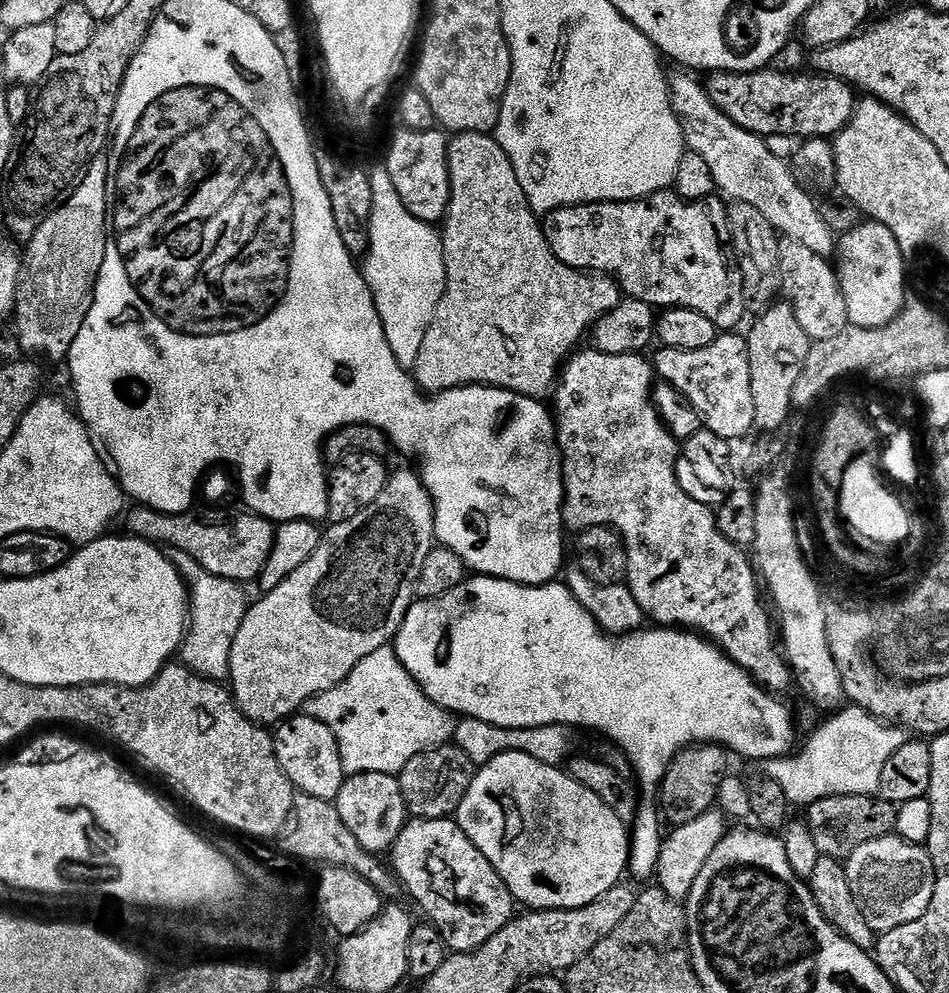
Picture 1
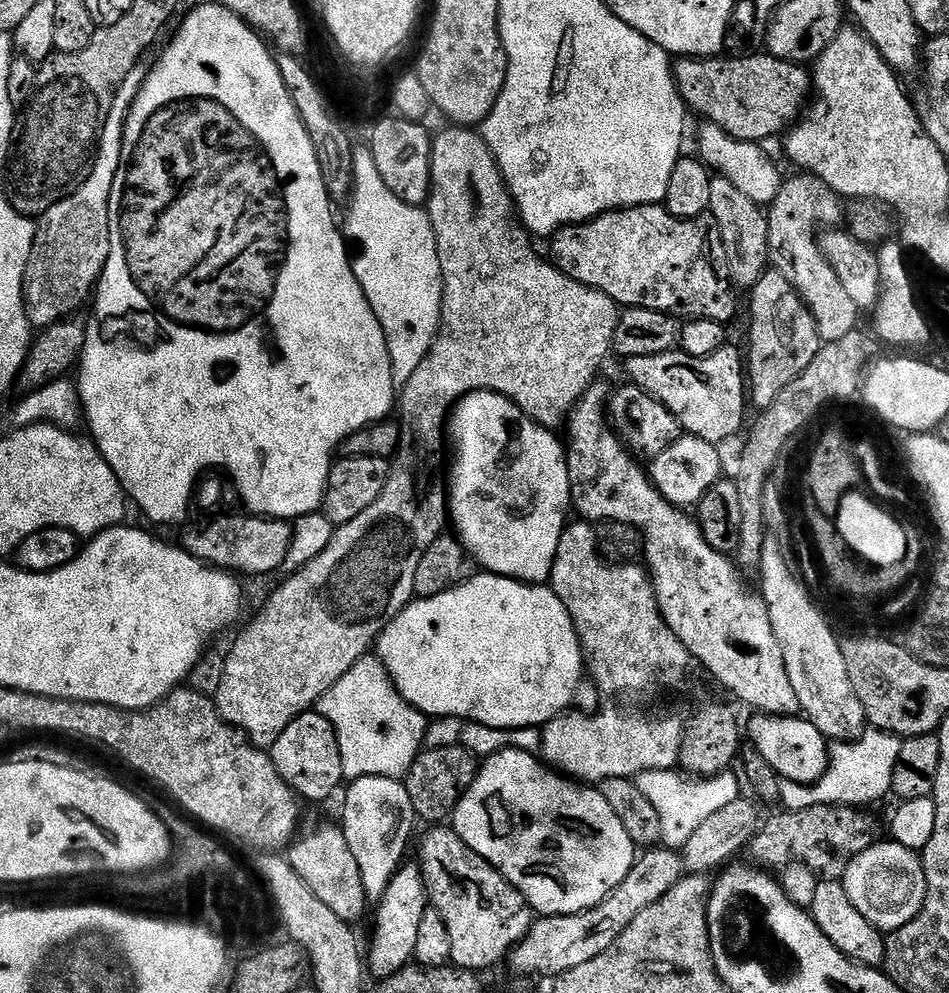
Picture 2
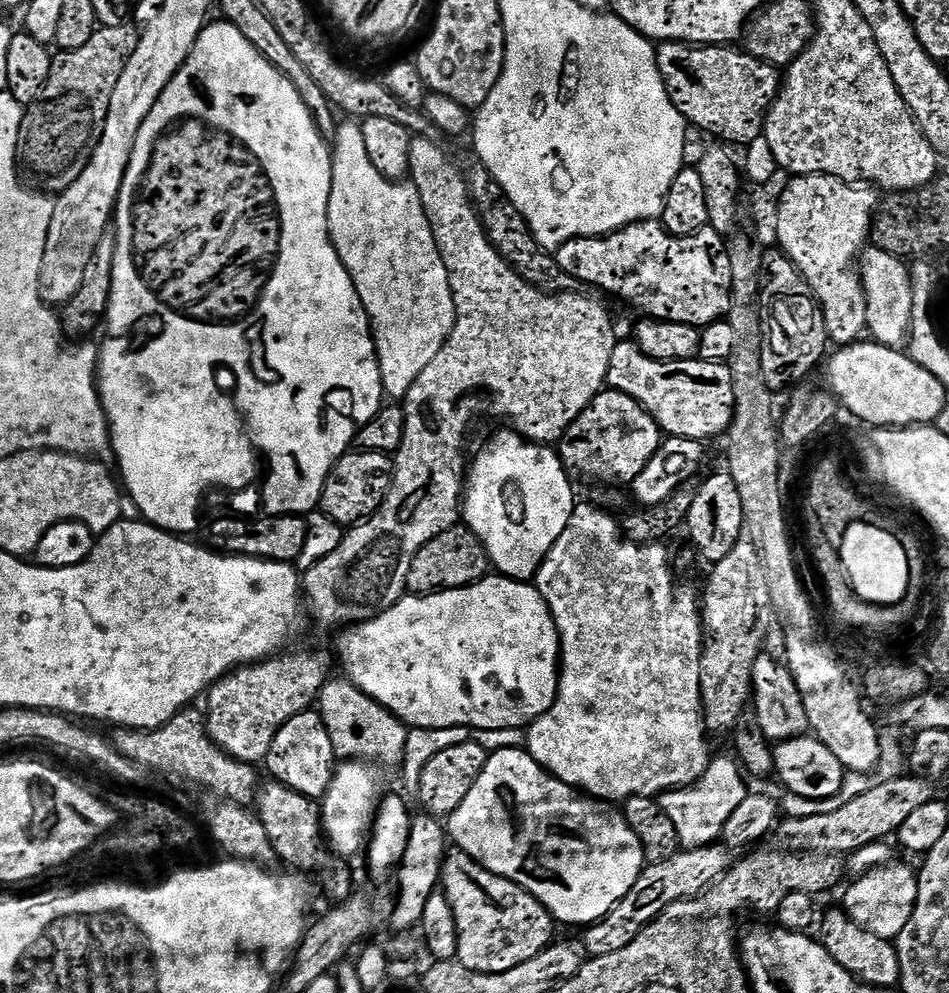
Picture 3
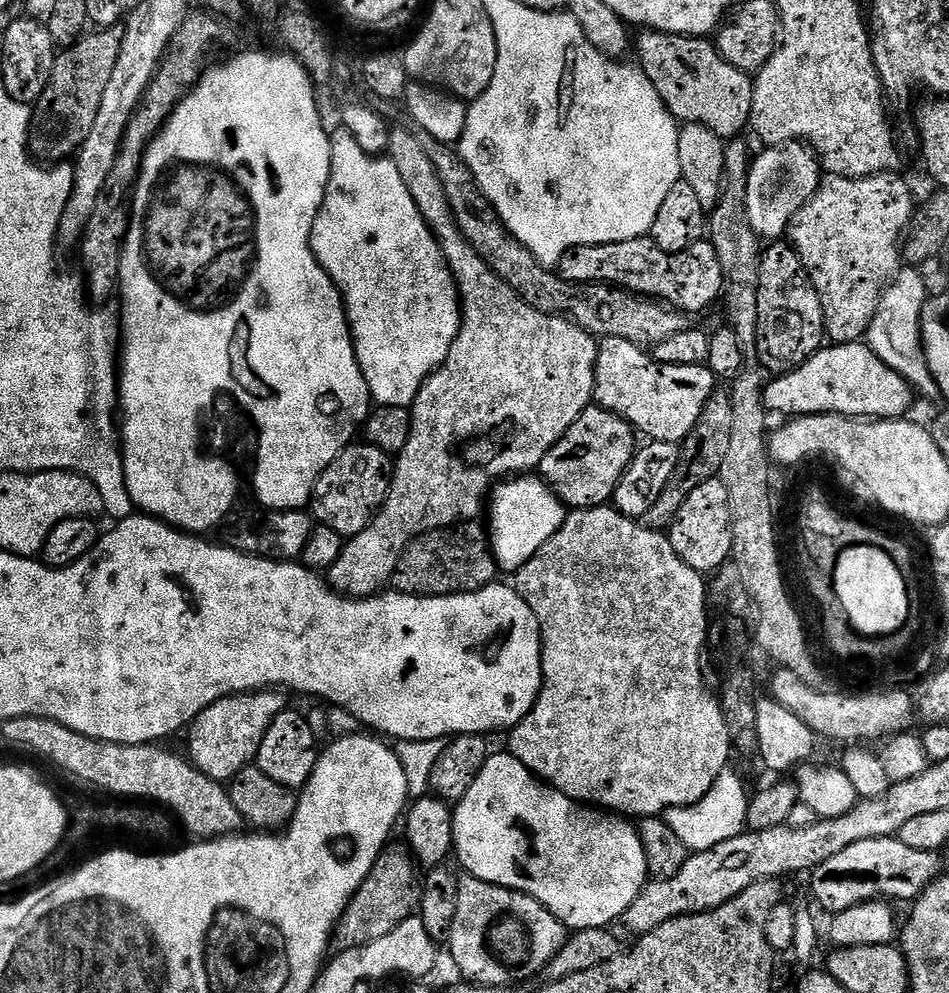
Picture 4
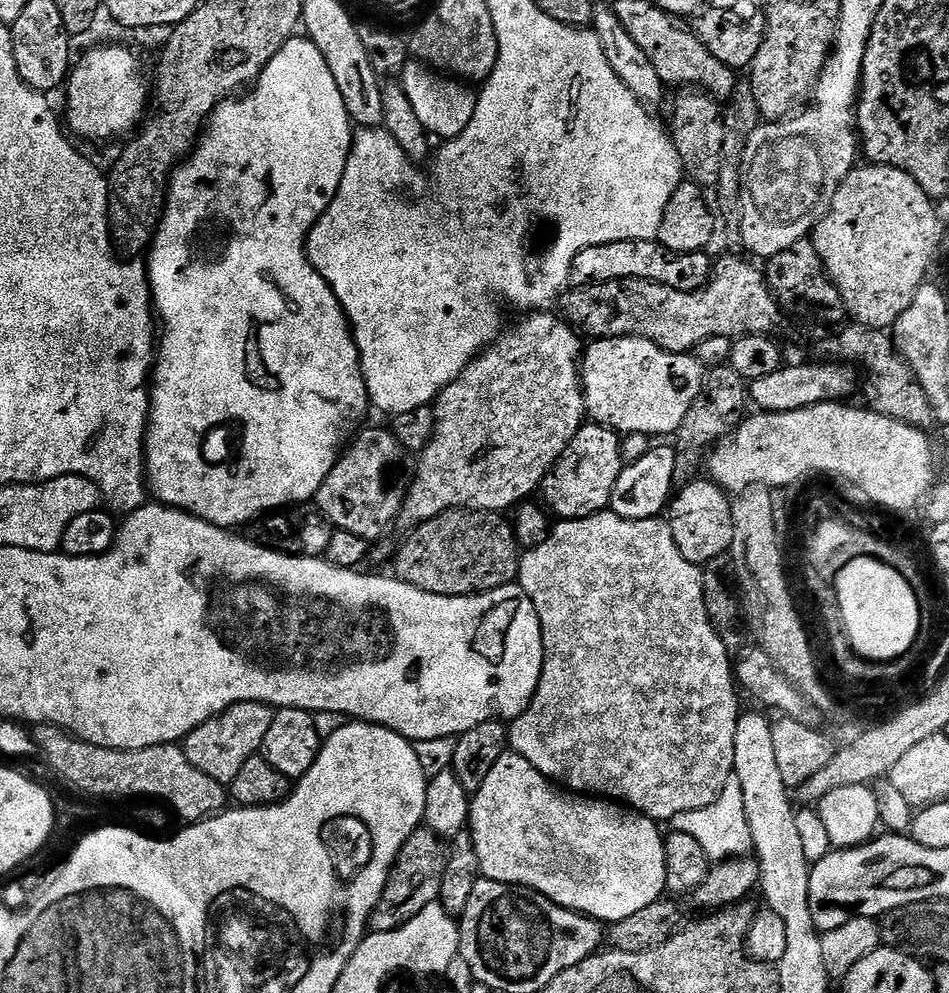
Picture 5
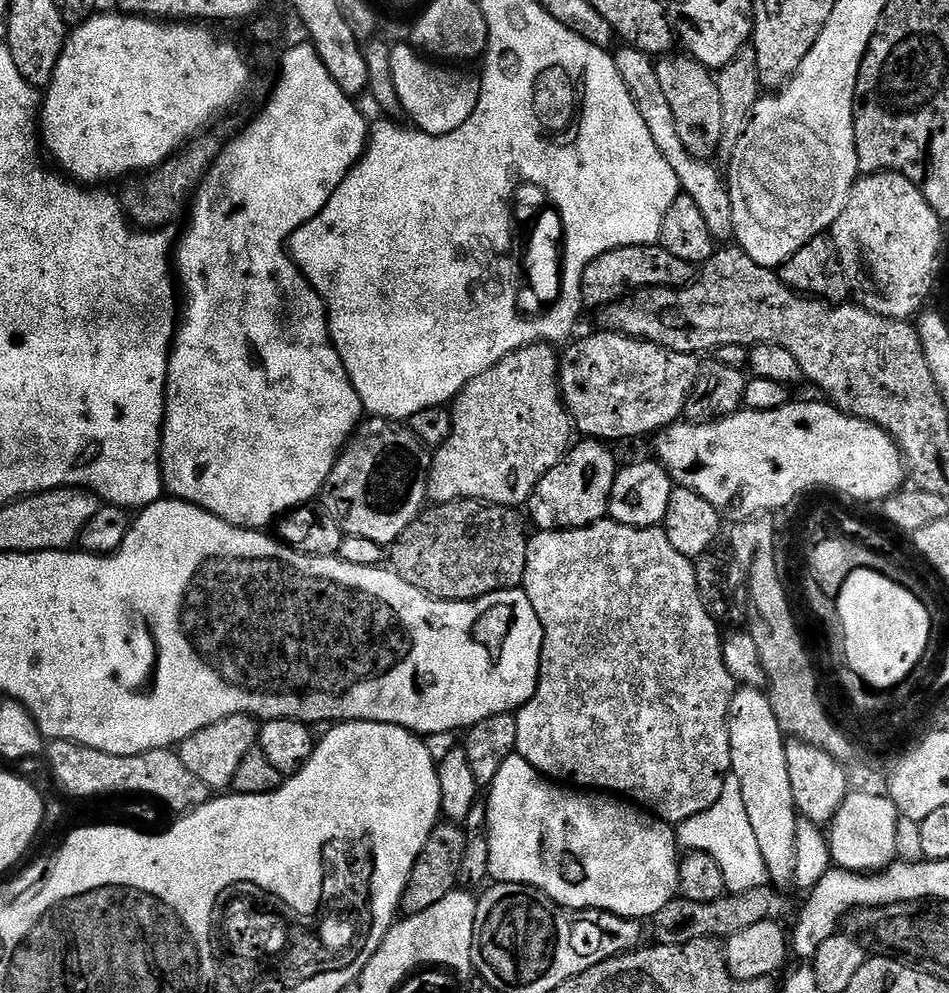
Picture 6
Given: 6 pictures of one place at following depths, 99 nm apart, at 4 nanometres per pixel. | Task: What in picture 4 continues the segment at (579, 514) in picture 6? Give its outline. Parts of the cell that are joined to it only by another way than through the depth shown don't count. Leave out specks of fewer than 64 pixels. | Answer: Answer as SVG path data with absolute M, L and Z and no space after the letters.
M589 406L566 434L542 458L538 472L569 509L598 508L615 497L616 487L638 451L637 433L617 412Z

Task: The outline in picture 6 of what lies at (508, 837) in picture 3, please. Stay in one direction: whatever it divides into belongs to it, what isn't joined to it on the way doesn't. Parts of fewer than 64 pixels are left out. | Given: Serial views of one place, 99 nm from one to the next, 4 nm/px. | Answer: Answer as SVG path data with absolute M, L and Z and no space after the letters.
M515 754L502 762L487 792L488 874L493 881L536 888L564 908L613 912L616 916L629 918L651 918L662 910L662 906L677 899L681 857L676 856L676 829L667 820L612 794L593 794L561 786L534 770L526 758Z

